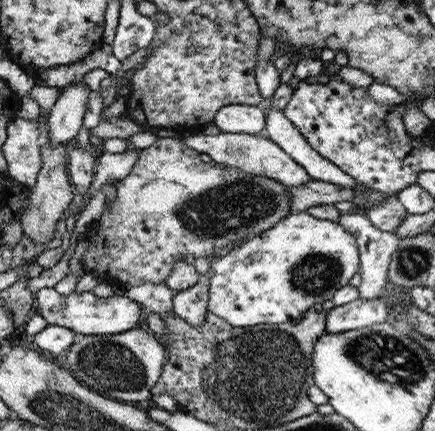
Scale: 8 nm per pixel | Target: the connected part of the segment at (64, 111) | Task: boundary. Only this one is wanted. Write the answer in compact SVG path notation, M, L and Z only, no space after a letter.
M83 82L63 88L61 96L57 98L49 112L47 121L51 146L69 143L72 138L76 138L83 125L83 115L87 111L89 91L91 88Z

